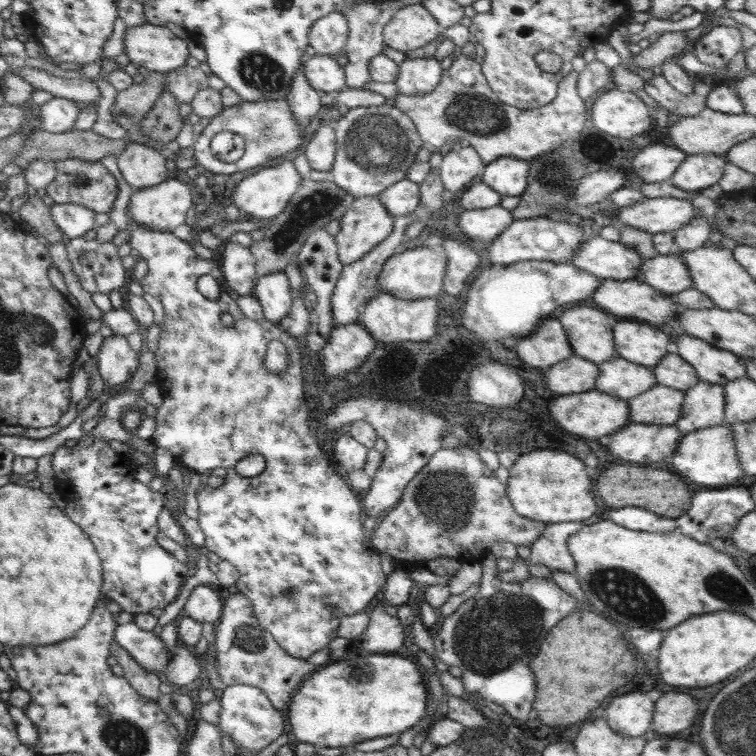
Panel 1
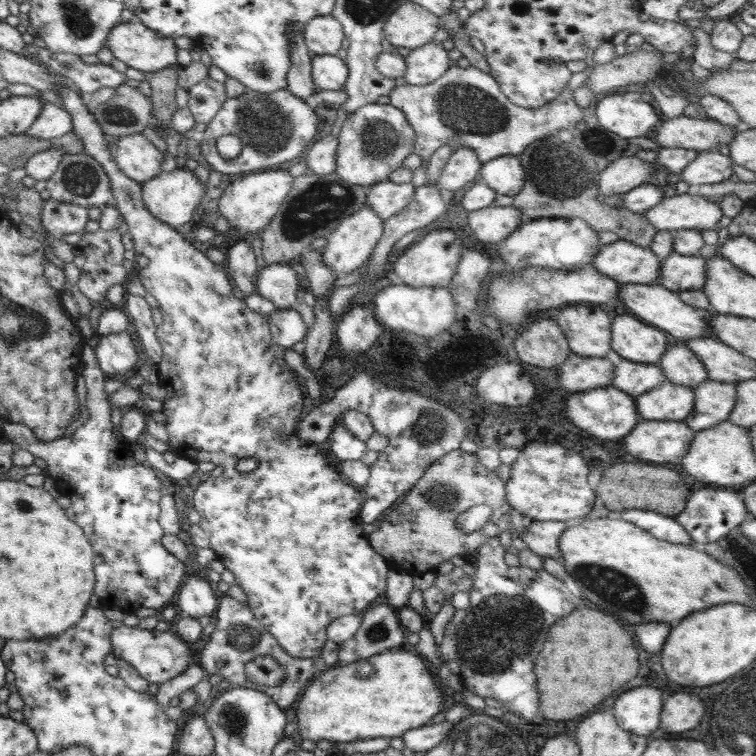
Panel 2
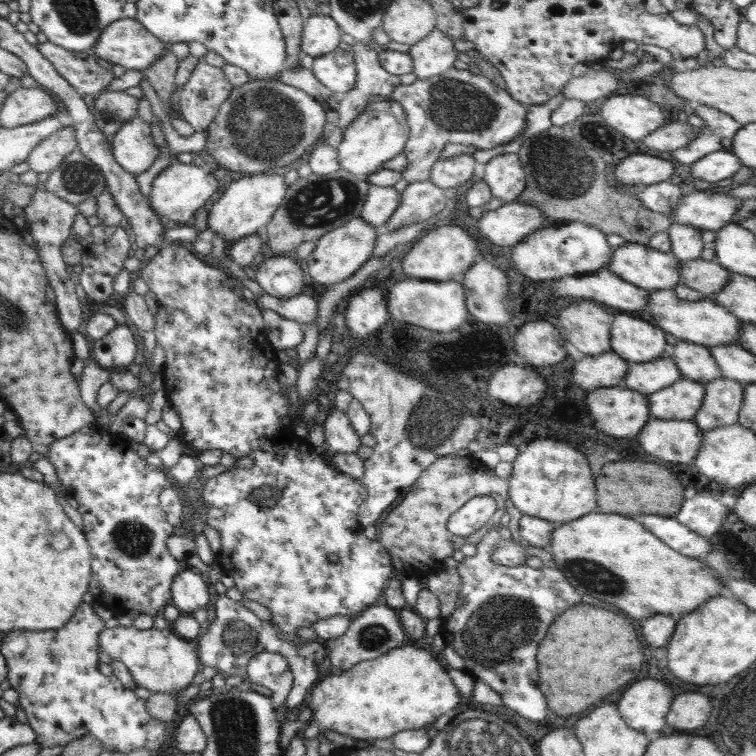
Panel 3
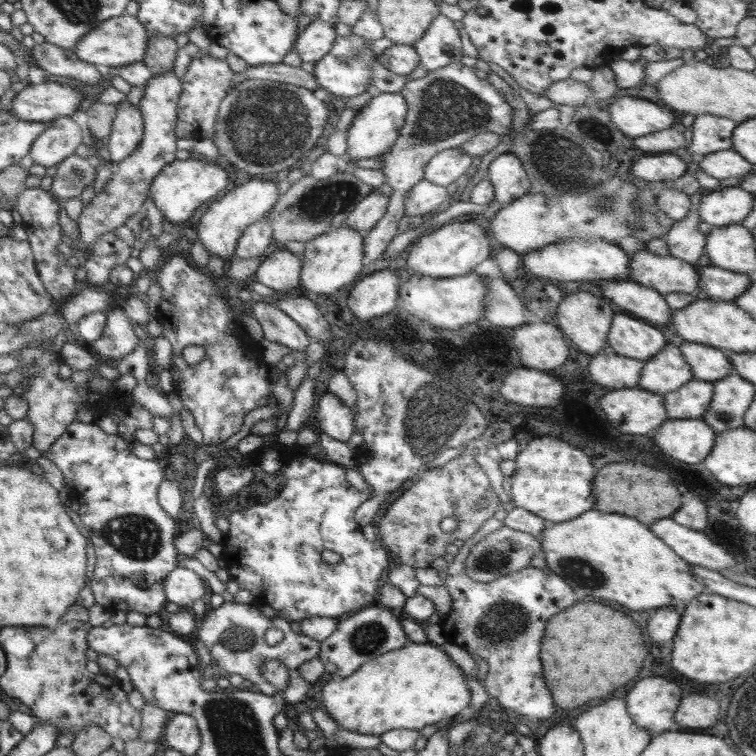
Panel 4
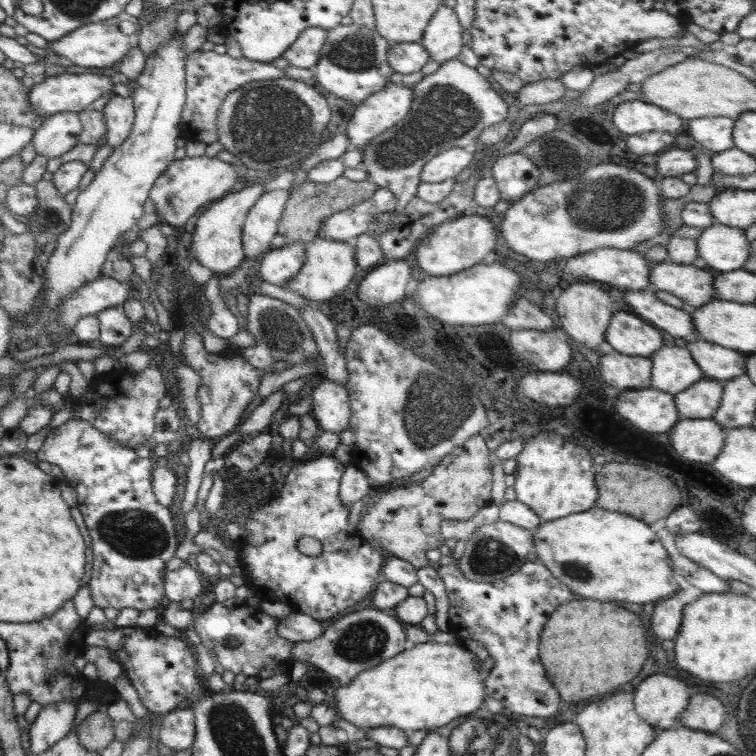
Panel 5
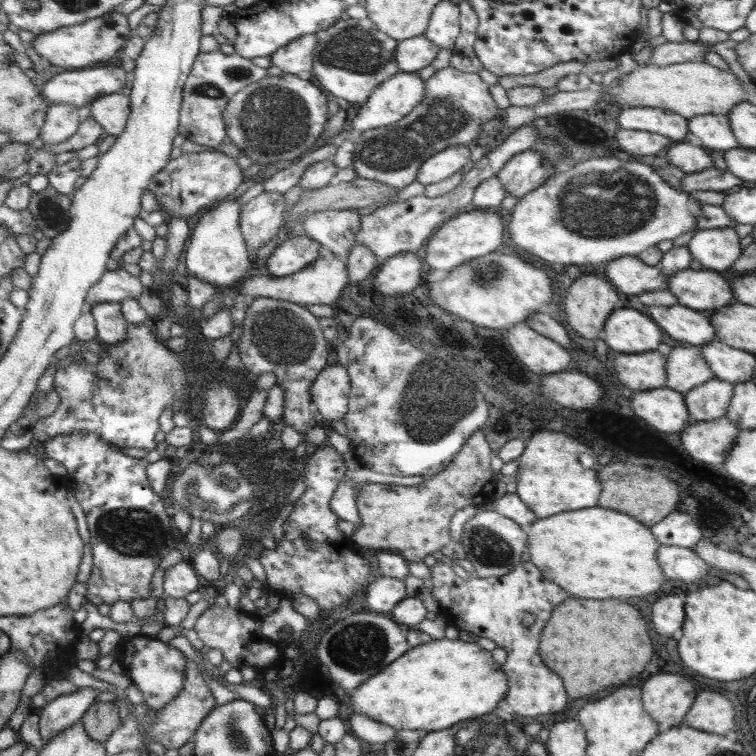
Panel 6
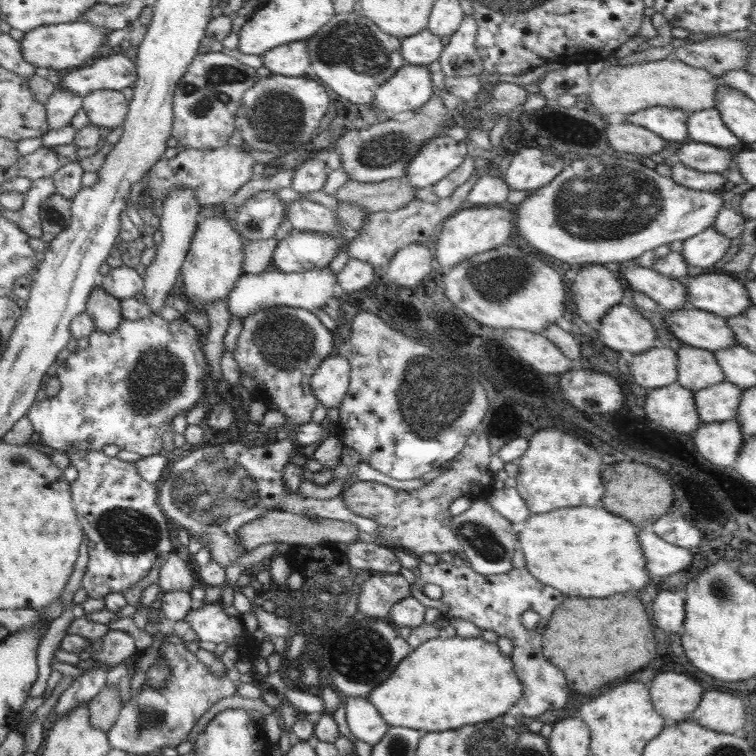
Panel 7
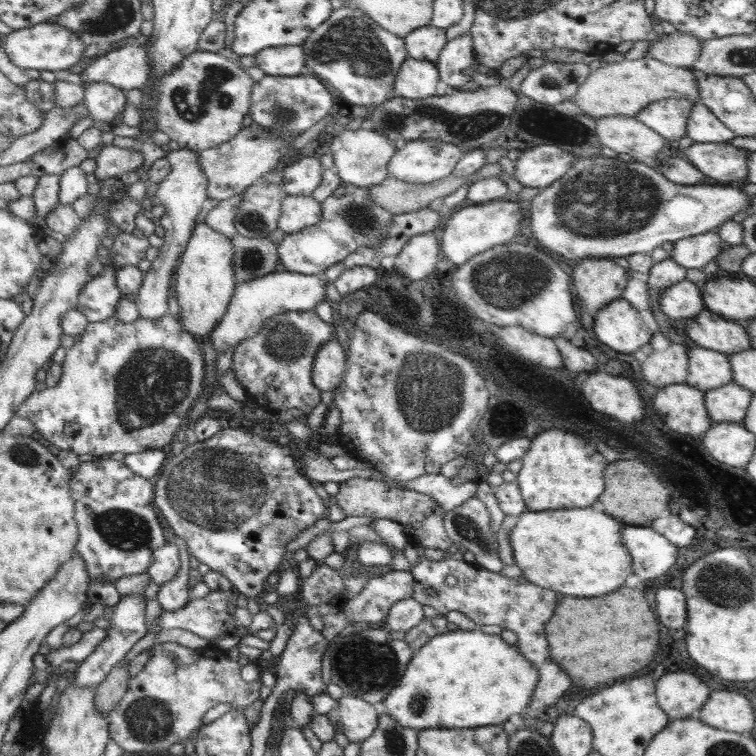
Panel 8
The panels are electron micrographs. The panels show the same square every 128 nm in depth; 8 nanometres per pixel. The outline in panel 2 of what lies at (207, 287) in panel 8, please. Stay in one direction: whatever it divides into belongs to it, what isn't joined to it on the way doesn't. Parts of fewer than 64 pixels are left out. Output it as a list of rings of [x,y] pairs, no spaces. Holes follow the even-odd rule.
[[[280,168],[244,176],[223,190],[219,198],[218,211],[228,220],[233,233],[243,236],[258,234],[278,213],[280,205],[291,191],[293,178],[290,171]]]

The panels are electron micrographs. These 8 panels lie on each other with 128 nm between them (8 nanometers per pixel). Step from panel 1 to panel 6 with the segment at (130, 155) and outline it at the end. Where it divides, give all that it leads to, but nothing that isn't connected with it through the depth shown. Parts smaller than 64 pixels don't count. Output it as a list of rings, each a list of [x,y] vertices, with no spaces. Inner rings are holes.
[[[112,93],[99,96],[89,103],[91,118],[105,130],[106,135],[117,137],[122,134],[131,111],[128,95]]]

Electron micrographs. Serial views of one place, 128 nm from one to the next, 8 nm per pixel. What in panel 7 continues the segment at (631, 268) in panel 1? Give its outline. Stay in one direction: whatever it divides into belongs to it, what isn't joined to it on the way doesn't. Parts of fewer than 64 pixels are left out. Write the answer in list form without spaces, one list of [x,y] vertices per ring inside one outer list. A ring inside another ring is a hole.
[[[702,273],[684,279],[687,302],[700,310],[714,313],[723,319],[742,314],[753,302],[748,296],[744,281],[728,273]]]

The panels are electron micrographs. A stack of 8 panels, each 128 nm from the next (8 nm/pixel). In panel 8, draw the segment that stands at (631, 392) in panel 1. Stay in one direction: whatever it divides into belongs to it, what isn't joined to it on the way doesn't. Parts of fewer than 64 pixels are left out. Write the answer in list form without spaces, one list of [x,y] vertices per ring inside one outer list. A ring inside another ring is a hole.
[[[689,344],[688,356],[689,373],[686,384],[706,392],[733,380],[732,367],[727,355]]]

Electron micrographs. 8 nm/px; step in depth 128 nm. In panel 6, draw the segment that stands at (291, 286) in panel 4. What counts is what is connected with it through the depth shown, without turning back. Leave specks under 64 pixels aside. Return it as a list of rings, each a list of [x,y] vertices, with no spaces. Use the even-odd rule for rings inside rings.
[[[308,235],[289,237],[271,252],[267,268],[274,277],[285,277],[304,270],[320,255],[322,246]]]

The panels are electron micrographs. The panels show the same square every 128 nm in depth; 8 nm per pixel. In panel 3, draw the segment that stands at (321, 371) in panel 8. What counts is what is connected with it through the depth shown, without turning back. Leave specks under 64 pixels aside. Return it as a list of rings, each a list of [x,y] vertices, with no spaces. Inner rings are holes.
[[[334,408],[323,416],[325,447],[334,453],[356,454],[360,448],[361,437],[356,434],[348,418]]]

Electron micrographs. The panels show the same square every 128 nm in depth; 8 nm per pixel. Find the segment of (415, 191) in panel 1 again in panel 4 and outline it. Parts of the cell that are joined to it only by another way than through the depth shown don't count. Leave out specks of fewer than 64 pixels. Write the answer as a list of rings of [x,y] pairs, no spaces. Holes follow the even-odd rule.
[[[374,189],[368,193],[348,215],[345,226],[367,234],[388,212],[389,197]]]

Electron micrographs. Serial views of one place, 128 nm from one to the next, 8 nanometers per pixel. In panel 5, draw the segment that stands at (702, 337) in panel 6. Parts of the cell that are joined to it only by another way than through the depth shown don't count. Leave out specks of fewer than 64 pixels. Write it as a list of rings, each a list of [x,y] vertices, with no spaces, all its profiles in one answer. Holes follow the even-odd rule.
[[[649,285],[642,290],[625,291],[628,306],[632,306],[636,315],[657,329],[664,330],[674,338],[696,340],[698,338],[690,309],[676,308],[662,302],[655,295],[655,288]]]

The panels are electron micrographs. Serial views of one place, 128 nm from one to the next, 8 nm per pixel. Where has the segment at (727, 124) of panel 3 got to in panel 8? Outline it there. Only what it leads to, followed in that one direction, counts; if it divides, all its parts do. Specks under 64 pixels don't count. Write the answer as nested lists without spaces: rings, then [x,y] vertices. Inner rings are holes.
[[[701,102],[693,104],[687,122],[687,140],[696,143],[728,143],[737,134]]]

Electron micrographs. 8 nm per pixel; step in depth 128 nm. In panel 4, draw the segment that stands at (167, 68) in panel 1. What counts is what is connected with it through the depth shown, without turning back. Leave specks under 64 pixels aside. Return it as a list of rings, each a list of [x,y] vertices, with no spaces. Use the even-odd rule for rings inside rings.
[[[125,13],[123,16],[108,17],[108,20],[102,21],[94,30],[86,33],[72,49],[80,60],[88,64],[100,66],[104,70],[114,69],[134,62],[144,62],[149,33],[136,17]]]

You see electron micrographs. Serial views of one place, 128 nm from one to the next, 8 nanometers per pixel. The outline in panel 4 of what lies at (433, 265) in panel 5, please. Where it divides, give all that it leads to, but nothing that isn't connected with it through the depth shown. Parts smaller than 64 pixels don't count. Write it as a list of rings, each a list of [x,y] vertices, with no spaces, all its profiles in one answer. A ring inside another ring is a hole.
[[[466,220],[445,224],[442,228],[436,227],[431,233],[414,239],[402,260],[408,260],[408,266],[418,274],[434,276],[434,278],[452,278],[466,276],[474,271],[483,260],[490,256],[490,244],[484,230]]]

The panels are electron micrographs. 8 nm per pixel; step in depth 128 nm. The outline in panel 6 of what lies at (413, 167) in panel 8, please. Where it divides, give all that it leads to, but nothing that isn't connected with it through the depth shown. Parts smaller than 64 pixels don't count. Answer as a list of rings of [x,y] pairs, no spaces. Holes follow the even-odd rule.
[[[466,145],[447,146],[444,150],[428,157],[428,160],[420,165],[417,181],[428,185],[446,180],[449,176],[462,170],[462,167],[470,160],[470,148]]]

